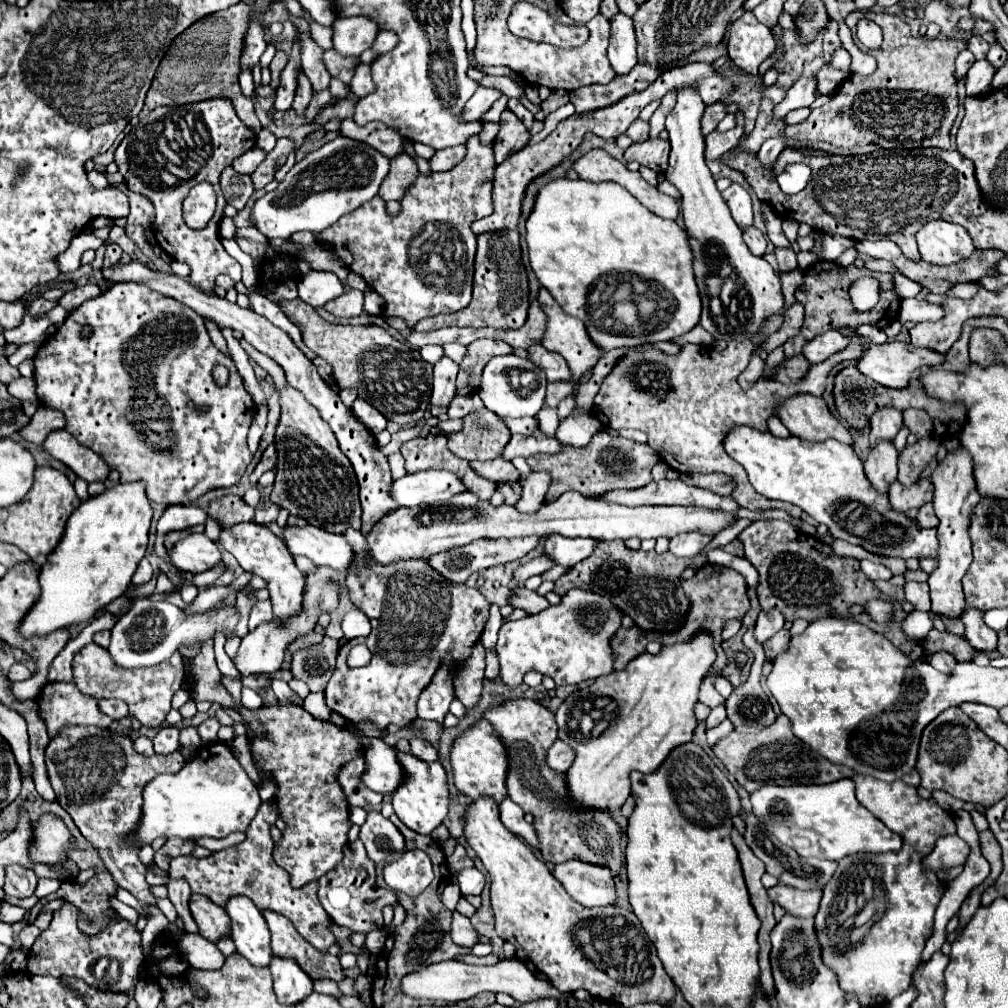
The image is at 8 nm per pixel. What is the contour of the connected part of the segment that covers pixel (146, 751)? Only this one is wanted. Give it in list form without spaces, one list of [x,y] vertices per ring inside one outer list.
[[[139,736],[133,744],[135,744],[135,750],[137,750],[139,754],[143,754],[143,756],[153,756],[153,754],[155,754],[155,750],[153,750],[153,740],[147,738],[147,736]]]

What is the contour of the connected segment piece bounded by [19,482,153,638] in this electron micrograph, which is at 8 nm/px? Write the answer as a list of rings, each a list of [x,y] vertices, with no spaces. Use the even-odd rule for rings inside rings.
[[[143,482],[117,484],[83,502],[69,516],[61,542],[41,566],[41,594],[19,624],[21,636],[47,636],[49,632],[89,622],[109,602],[119,598],[145,556],[151,516],[153,508],[145,496]]]

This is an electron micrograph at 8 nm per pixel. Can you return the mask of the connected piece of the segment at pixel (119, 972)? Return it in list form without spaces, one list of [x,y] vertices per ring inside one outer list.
[[[63,902],[63,906],[53,912],[49,928],[41,932],[41,936],[35,940],[29,952],[29,972],[55,978],[75,976],[87,982],[91,988],[103,992],[129,994],[129,990],[133,990],[139,980],[139,966],[143,962],[141,932],[137,930],[135,924],[115,914],[113,920],[109,920],[109,924],[101,932],[87,936],[77,926],[79,918],[81,912],[69,902]]]

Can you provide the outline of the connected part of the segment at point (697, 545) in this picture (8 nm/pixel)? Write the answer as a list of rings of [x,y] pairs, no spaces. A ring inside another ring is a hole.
[[[687,532],[687,534],[679,534],[675,538],[671,538],[669,544],[669,552],[681,558],[693,558],[695,554],[703,552],[705,546],[709,544],[711,536],[703,536],[699,532]]]

